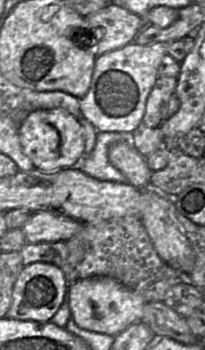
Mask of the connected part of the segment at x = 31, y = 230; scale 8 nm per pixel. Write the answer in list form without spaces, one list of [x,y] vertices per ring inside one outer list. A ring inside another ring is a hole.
[[[50,211],[32,213],[21,227],[27,243],[66,242],[80,231],[84,223]]]

